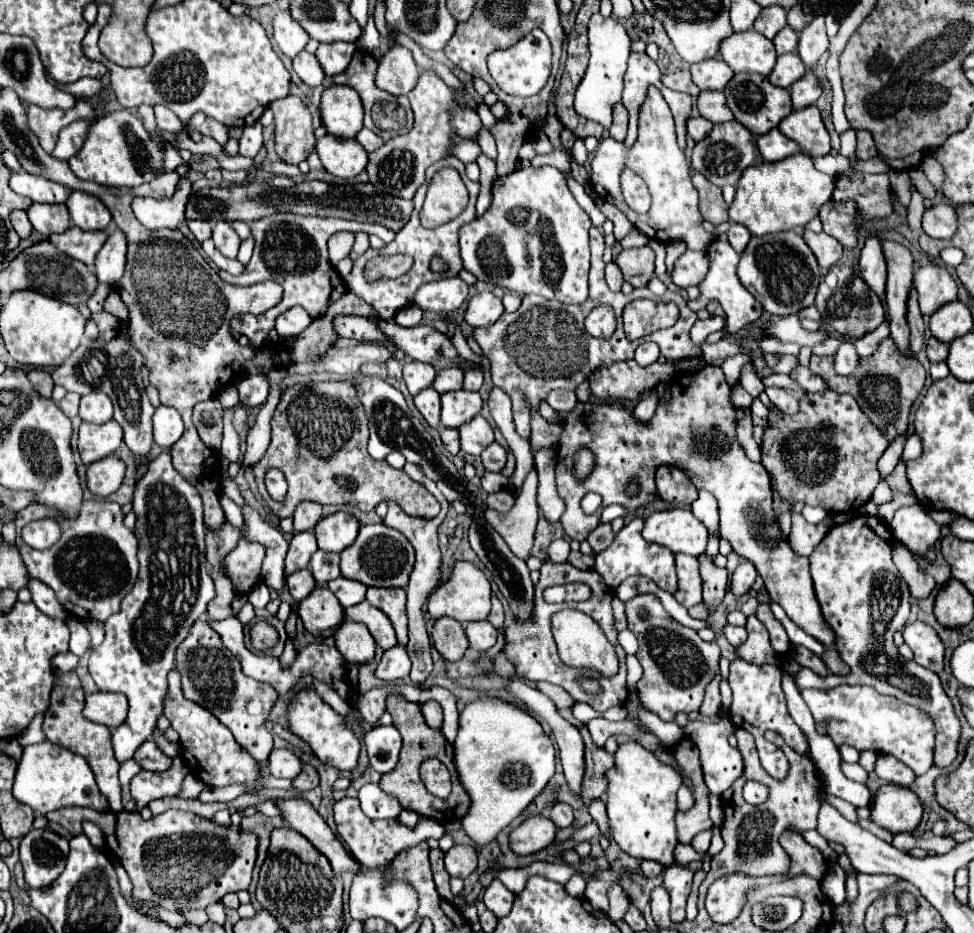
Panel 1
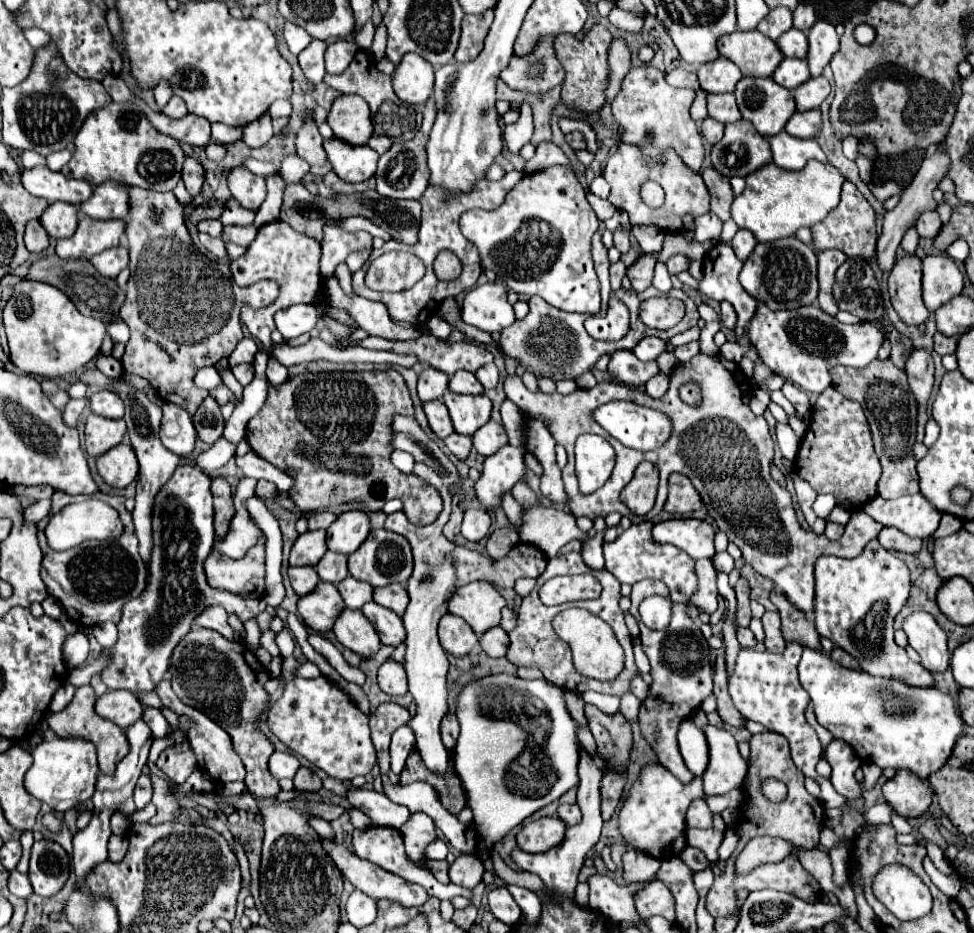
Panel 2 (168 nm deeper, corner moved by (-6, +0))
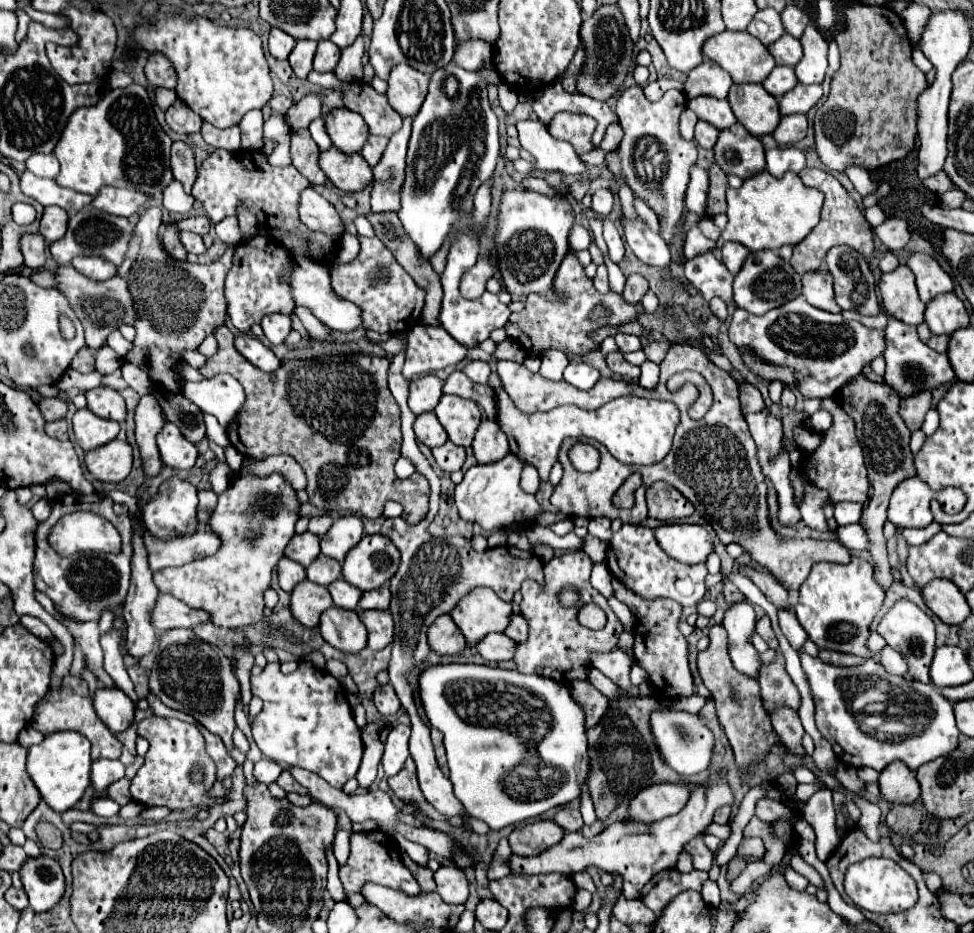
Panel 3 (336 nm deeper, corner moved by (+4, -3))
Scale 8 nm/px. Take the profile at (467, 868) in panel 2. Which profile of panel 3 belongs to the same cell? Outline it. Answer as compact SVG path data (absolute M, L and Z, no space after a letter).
M455 864L441 866L435 872L435 882L437 882L437 894L449 902L449 904L463 904L469 896L469 882L463 872L463 868Z

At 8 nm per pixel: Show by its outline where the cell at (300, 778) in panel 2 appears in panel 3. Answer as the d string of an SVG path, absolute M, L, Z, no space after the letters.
M283 770L281 776L277 778L277 784L285 790L285 792L297 792L297 794L307 794L307 788L299 786L299 782L295 782L295 778L291 778L289 770Z

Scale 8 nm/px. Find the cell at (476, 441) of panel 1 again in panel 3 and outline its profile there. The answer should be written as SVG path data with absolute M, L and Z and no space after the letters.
M483 420L479 424L471 448L479 464L491 464L509 454L507 436L499 430L499 424L493 420Z

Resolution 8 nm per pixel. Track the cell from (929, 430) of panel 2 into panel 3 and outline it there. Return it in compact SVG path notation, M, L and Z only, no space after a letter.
M931 408L931 410L927 412L927 416L925 416L925 422L923 422L921 430L929 436L929 434L933 434L933 432L937 430L937 426L939 426L939 416L937 416L937 412Z

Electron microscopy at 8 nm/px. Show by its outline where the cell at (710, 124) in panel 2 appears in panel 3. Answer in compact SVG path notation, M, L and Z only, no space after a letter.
M699 120L697 126L695 126L695 142L703 148L713 148L715 140L719 136L719 130L711 124L707 124L705 120Z

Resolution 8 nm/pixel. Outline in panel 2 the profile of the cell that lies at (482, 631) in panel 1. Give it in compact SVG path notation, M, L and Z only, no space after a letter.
M493 627L493 631L479 637L479 643L489 657L505 657L509 649L509 635L501 627Z

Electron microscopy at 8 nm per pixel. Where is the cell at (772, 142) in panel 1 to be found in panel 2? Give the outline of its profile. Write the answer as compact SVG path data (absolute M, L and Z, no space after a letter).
M781 131L773 137L769 137L771 151L773 151L773 163L787 171L797 171L805 167L809 159L817 159L821 163L827 163L827 157L817 141L813 139L797 139L789 133Z

